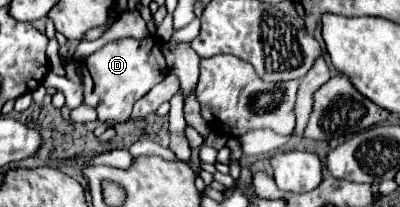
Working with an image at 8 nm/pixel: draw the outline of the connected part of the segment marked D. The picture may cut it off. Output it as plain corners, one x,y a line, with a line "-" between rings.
148,36
144,40
122,38
108,42
104,48
96,50
82,62
80,70
84,84
84,104
92,106
98,112
100,122
126,122
130,118
134,102
166,78
168,66
160,46
160,40
154,36

